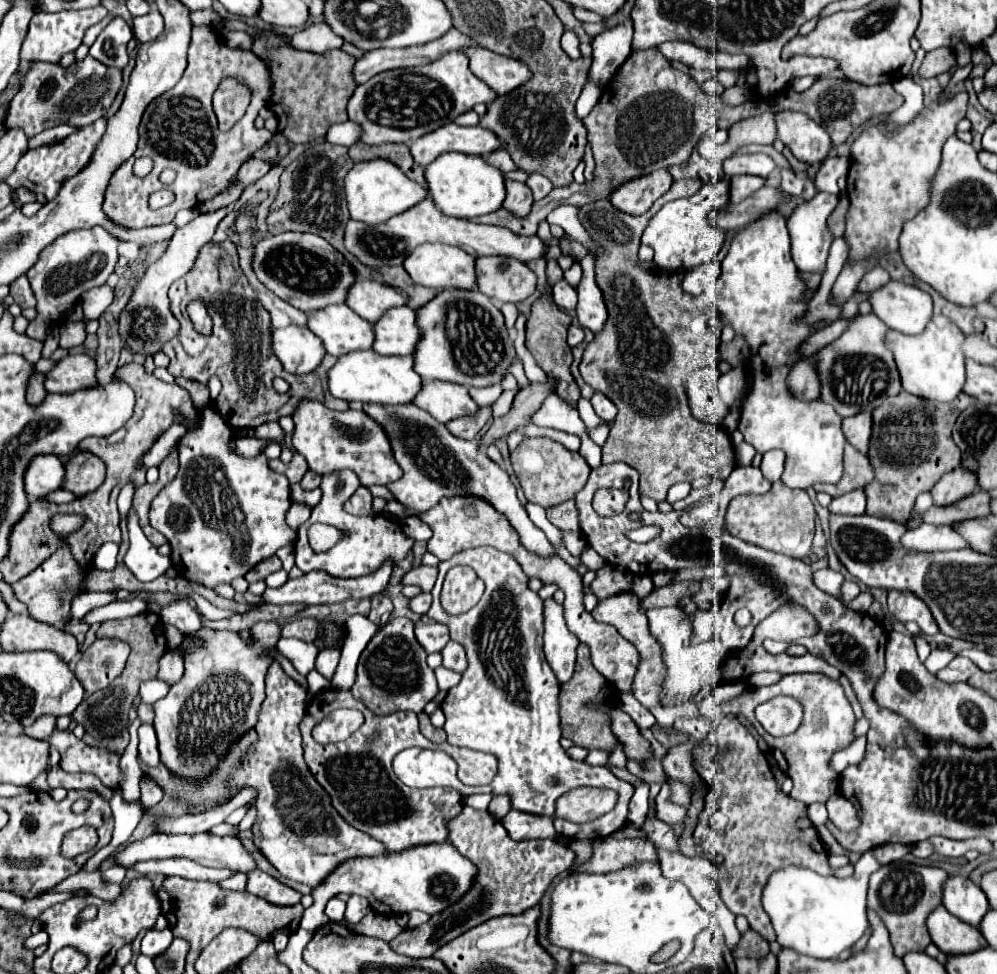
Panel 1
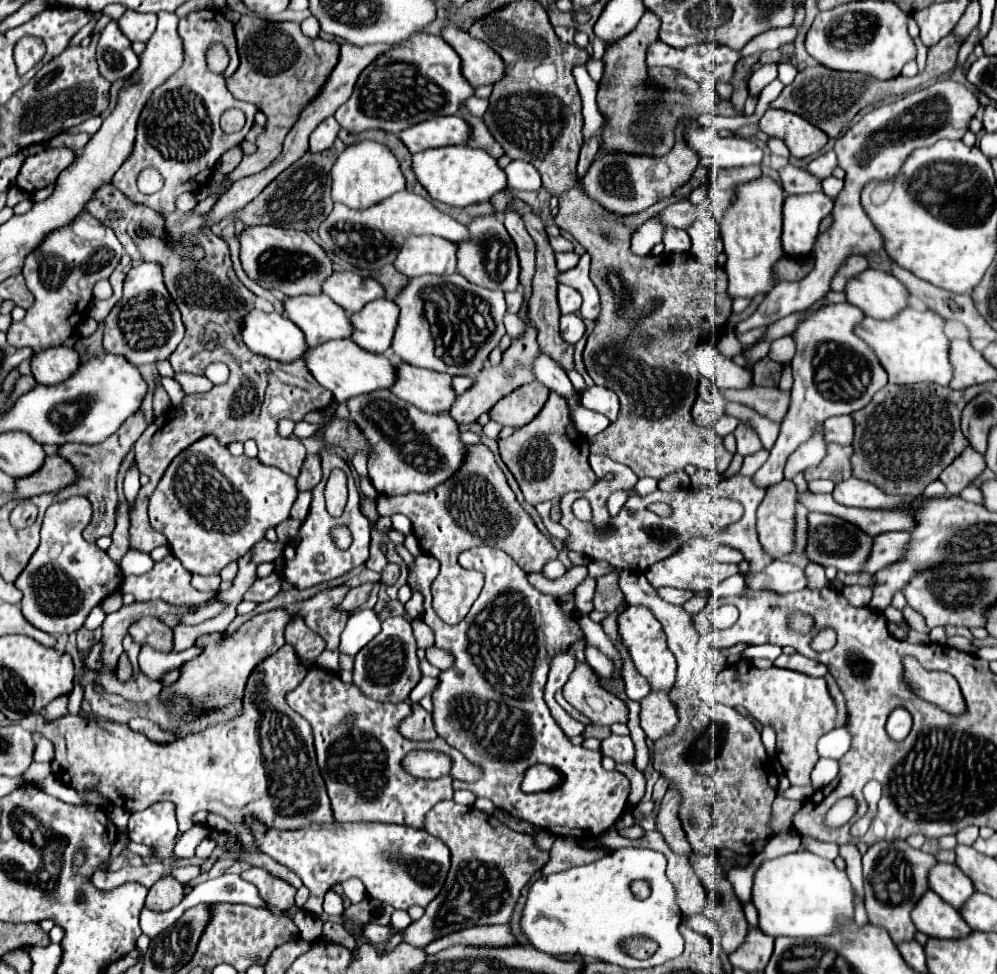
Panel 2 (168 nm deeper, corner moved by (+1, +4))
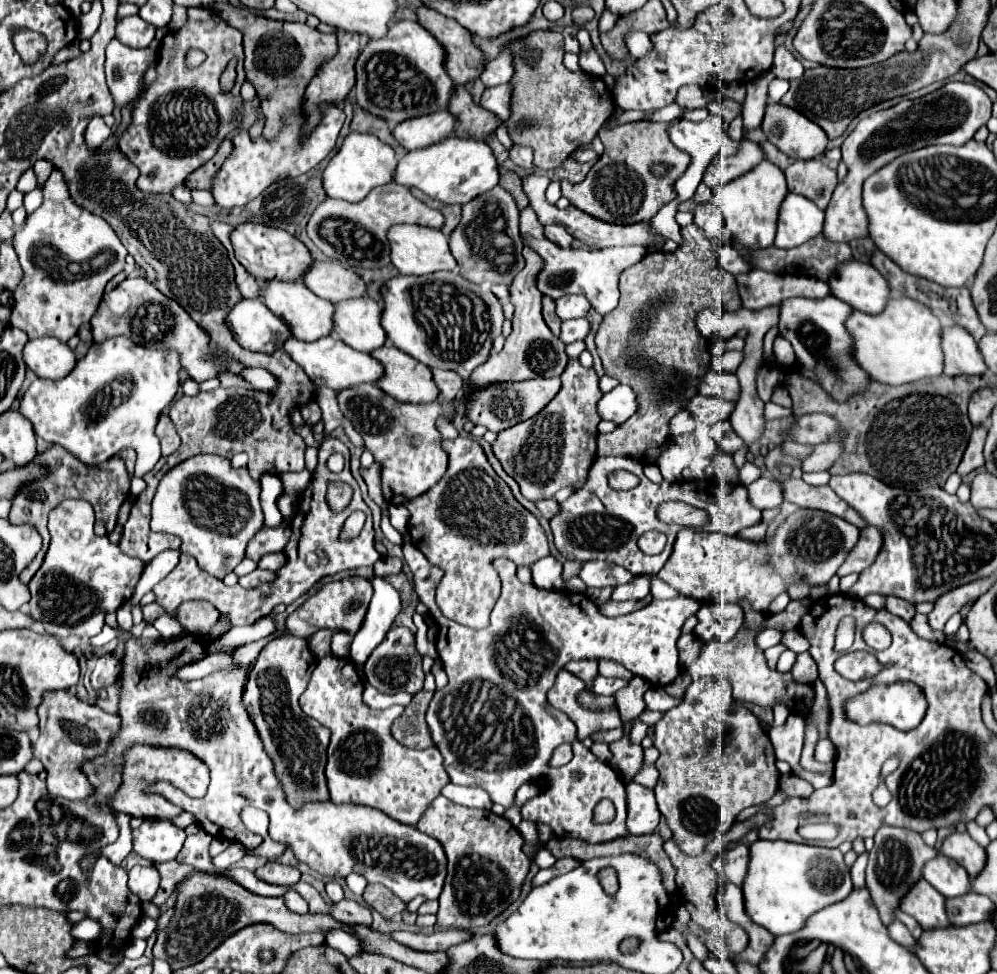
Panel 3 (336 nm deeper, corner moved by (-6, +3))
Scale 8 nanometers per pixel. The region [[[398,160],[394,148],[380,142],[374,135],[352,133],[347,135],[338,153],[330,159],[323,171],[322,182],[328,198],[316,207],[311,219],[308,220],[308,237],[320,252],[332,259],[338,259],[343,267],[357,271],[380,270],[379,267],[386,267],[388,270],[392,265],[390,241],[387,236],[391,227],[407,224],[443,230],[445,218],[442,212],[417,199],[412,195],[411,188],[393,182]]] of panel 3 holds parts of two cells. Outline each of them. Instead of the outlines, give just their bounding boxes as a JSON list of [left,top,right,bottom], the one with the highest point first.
[[322,134,399,203],[307,182,445,271]]

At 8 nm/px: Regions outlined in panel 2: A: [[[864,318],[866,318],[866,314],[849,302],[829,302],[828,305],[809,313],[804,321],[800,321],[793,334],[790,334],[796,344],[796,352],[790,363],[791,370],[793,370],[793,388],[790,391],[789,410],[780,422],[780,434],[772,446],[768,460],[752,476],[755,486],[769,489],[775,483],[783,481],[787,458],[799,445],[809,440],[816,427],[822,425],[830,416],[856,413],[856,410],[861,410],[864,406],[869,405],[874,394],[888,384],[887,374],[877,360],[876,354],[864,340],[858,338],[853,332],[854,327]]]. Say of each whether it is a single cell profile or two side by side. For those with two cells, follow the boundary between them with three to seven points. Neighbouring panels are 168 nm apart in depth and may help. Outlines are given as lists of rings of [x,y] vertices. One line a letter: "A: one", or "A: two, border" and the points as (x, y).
A: one

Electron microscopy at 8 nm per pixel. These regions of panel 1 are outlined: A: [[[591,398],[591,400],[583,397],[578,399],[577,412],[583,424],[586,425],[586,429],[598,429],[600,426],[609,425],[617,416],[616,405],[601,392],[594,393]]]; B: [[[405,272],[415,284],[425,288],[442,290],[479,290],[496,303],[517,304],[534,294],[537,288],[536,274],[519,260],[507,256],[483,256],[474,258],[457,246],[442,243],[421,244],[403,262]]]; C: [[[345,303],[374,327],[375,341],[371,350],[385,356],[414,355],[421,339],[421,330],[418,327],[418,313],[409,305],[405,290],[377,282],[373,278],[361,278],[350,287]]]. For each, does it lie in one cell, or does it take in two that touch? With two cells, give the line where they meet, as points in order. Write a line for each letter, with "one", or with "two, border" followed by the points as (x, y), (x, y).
A: two, border (590, 400), (593, 410), (609, 423)
B: two, border (477, 259), (475, 261), (477, 289)
C: two, border (408, 305), (390, 307), (374, 323), (374, 327)

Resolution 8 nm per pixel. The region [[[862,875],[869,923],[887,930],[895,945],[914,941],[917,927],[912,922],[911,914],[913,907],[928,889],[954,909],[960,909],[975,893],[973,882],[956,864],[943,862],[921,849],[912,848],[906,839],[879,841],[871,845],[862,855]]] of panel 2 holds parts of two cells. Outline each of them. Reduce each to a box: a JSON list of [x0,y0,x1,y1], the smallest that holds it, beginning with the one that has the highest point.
[[862,839,938,945],[928,860,975,909]]

